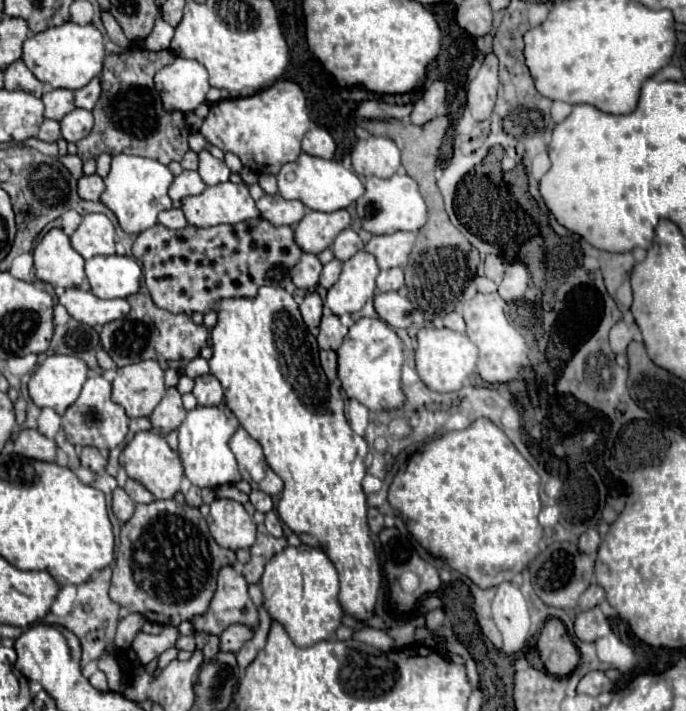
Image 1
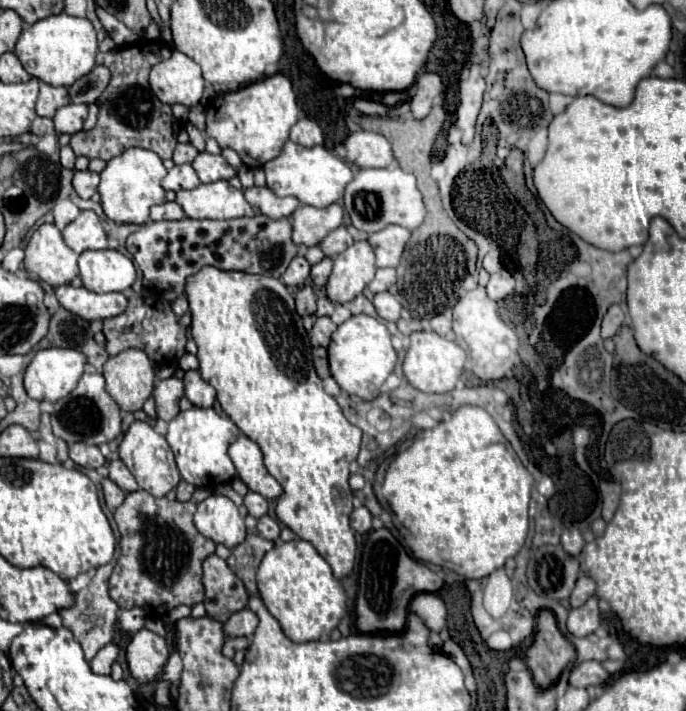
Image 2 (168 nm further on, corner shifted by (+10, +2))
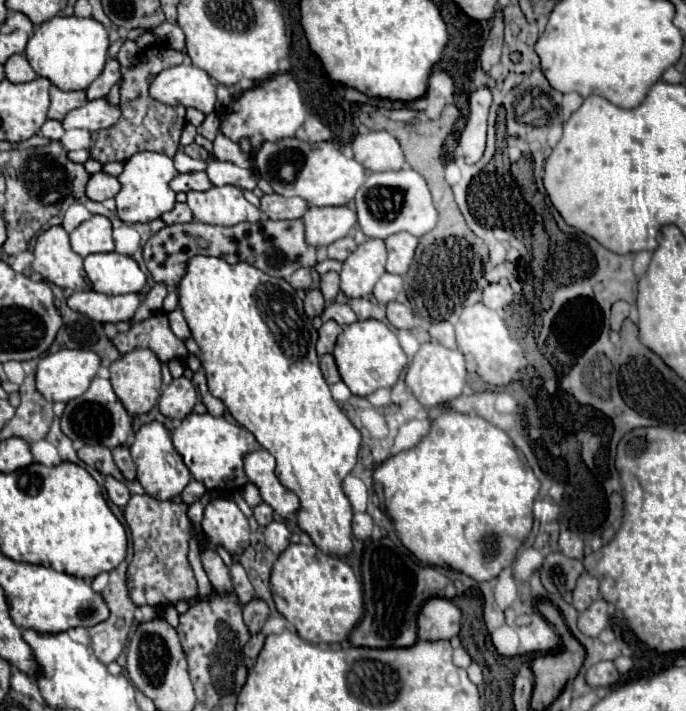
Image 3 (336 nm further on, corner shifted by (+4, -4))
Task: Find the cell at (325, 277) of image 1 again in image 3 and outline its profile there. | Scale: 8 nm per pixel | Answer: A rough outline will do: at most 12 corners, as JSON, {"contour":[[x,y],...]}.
{"contour":[[339,274],[321,276],[321,292],[325,300],[339,294]]}

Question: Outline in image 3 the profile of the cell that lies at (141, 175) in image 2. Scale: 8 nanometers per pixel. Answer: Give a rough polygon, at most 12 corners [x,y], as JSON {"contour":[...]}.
{"contour":[[137,152],[119,174],[117,218],[151,222],[175,206],[179,172]]}

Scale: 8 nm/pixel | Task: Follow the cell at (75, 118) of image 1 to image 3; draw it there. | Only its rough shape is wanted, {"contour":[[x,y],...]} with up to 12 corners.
{"contour":[[107,98],[71,110],[63,128],[89,132],[109,128],[119,120],[119,108]]}

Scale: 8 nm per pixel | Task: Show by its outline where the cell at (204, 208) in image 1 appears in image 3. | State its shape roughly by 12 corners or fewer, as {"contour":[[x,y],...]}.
{"contour":[[237,186],[189,192],[187,206],[203,224],[259,222],[261,212]]}

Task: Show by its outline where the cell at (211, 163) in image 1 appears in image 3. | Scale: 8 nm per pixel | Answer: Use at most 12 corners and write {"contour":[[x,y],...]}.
{"contour":[[209,160],[207,176],[213,186],[253,190],[253,170],[233,162]]}

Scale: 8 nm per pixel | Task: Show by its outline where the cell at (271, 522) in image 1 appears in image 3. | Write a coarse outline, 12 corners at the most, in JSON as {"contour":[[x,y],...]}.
{"contour":[[271,522],[263,540],[275,554],[289,546],[291,534],[283,522]]}

